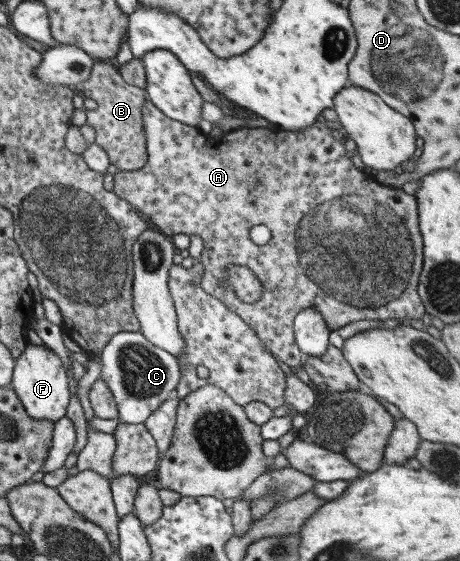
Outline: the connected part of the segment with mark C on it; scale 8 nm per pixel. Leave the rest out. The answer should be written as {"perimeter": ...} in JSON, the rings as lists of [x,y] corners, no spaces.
{"perimeter":[[[140,332],[113,335],[100,355],[101,377],[111,388],[119,411],[118,419],[127,424],[143,424],[176,392],[181,372],[178,359],[163,348],[155,347]]]}

